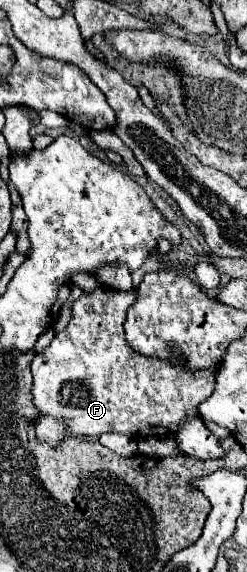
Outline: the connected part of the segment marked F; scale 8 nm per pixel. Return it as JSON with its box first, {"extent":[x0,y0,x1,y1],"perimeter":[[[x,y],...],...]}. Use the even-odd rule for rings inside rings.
{"extent":[32,287,218,445],"perimeter":[[[96,287],[92,293],[82,293],[82,297],[76,299],[72,305],[72,319],[66,329],[62,333],[56,333],[50,345],[32,361],[32,395],[36,407],[44,415],[36,423],[36,435],[40,441],[58,445],[64,437],[64,429],[70,429],[74,435],[86,437],[100,437],[102,433],[110,431],[132,435],[136,439],[164,437],[176,435],[176,431],[186,419],[198,417],[198,405],[210,397],[218,367],[190,371],[184,365],[180,353],[176,353],[176,359],[170,361],[144,357],[134,351],[124,335],[126,311],[134,301],[136,287],[132,287],[130,291],[112,291],[110,287]]]}

